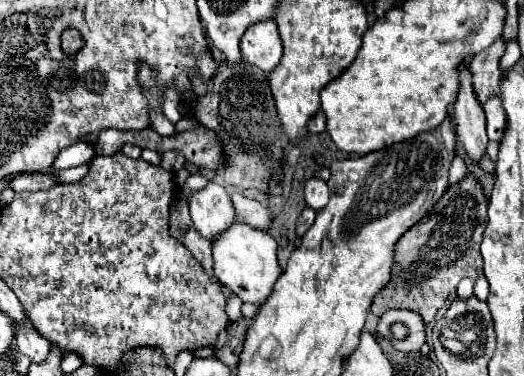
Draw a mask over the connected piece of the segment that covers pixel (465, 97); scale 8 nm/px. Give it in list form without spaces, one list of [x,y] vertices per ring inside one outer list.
[[[468,68],[460,70],[460,94],[454,104],[454,124],[456,124],[456,138],[464,146],[468,158],[472,162],[480,162],[486,154],[488,136],[486,136],[486,120],[480,102],[472,90],[472,74]]]

